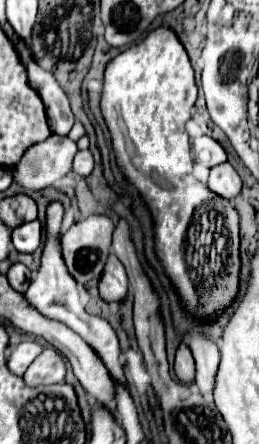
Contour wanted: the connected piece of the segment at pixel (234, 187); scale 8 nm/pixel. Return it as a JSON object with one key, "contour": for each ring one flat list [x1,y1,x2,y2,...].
{"contour":[[224,162,224,164,218,164,216,168,210,168,208,186,218,196,230,200,230,198,234,198,240,192,242,180,240,180,238,172,228,162]]}

